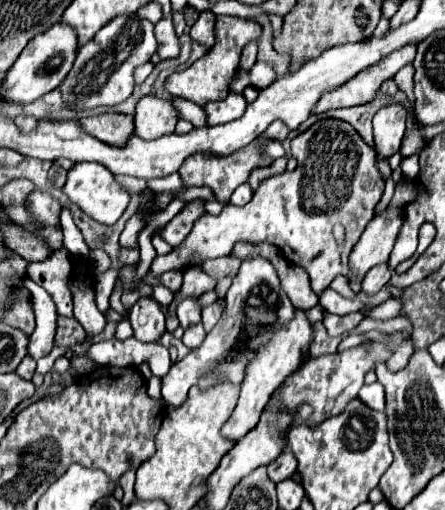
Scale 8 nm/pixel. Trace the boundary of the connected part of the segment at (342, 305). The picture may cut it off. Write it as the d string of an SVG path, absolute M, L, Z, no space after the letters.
M326 288L326 290L322 292L322 296L320 296L320 306L322 306L324 310L332 312L332 314L340 314L340 316L342 316L342 314L358 312L358 310L362 310L362 308L366 308L366 306L376 306L376 304L388 300L388 298L390 298L390 292L388 292L386 288L382 288L376 296L366 296L366 294L360 292L354 300L348 300L348 298L340 296L340 294L334 292L332 288Z

